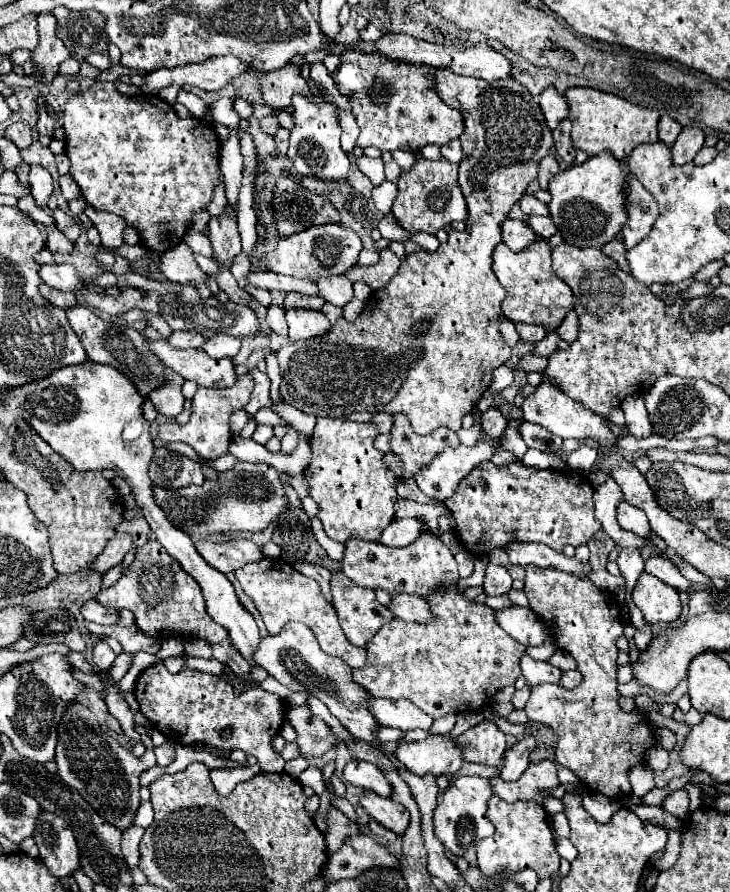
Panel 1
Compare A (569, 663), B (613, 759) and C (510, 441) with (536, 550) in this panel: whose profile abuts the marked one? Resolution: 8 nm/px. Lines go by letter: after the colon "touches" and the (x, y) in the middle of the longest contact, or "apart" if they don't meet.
A: apart
B: touches (557, 569)
C: apart

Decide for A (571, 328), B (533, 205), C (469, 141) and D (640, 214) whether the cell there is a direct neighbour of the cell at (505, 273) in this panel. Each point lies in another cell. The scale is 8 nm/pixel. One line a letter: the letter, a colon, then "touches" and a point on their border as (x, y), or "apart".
A: touches (563, 318)
B: apart
C: touches (497, 278)
D: apart

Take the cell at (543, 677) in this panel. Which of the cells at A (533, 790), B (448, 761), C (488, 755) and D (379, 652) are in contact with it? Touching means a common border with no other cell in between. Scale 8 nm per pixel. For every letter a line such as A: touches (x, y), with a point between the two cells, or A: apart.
A: apart
B: apart
C: apart
D: touches (519, 664)

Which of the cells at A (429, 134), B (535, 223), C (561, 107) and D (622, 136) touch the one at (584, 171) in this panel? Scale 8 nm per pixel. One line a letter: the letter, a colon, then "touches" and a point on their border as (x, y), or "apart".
A: apart
B: touches (553, 222)
C: apart
D: touches (611, 153)

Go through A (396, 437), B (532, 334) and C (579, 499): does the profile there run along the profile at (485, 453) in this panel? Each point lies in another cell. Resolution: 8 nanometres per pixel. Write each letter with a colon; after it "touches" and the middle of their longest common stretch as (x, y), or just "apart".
A: touches (434, 457)
B: apart
C: touches (464, 477)

